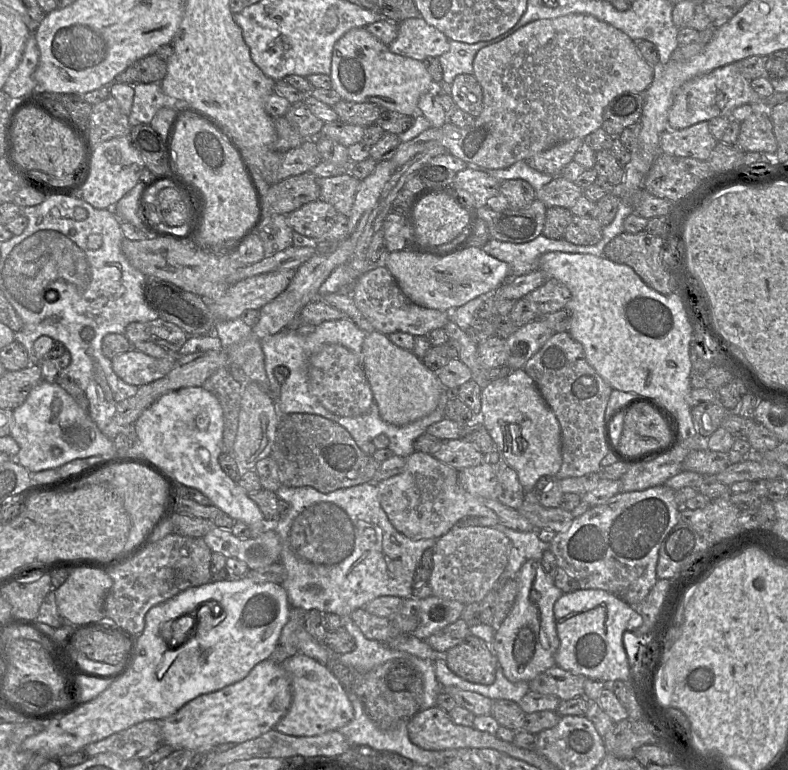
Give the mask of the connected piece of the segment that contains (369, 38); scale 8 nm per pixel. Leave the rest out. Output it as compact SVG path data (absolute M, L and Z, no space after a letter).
M365 27L346 32L334 45L331 73L332 89L342 100L370 102L383 110L396 111L414 117L418 112L418 101L435 83L422 61L391 52Z

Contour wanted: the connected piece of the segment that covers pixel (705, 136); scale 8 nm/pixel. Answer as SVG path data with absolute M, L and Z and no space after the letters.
M701 121L684 129L667 128L660 136L660 153L707 161L717 143L708 121Z

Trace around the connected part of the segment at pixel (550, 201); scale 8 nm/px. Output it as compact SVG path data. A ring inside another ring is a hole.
M555 176L552 181L536 190L536 199L547 208L563 207L569 209L584 193L575 182Z

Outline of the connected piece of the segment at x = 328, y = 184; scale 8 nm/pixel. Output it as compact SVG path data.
M350 173L318 179L320 199L349 217L360 182Z

